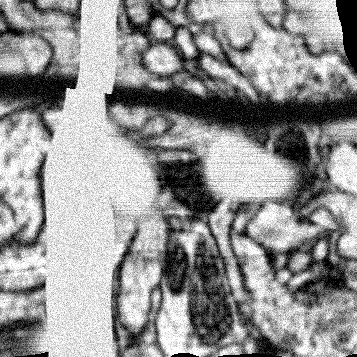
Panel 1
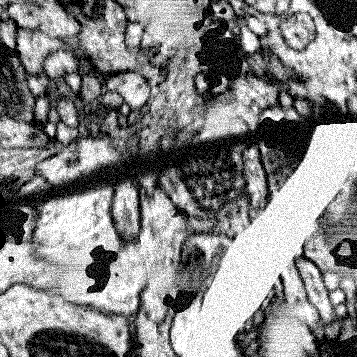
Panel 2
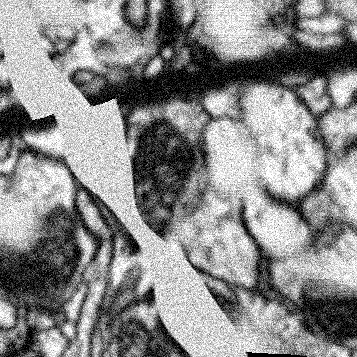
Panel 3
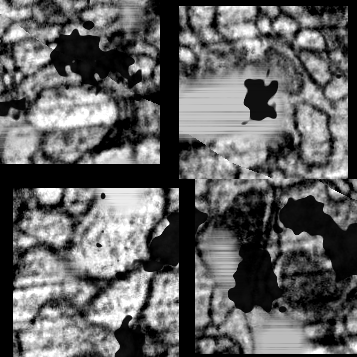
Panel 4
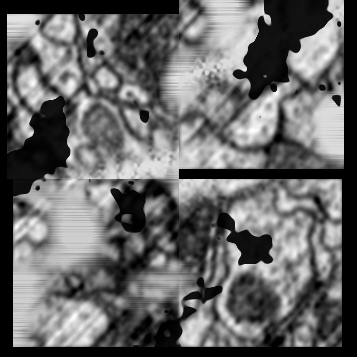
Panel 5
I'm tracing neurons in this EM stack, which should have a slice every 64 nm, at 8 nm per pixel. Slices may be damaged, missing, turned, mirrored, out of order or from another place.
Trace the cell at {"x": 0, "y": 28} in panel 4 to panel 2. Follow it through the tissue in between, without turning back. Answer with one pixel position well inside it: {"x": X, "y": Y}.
{"x": 32, "y": 47}

